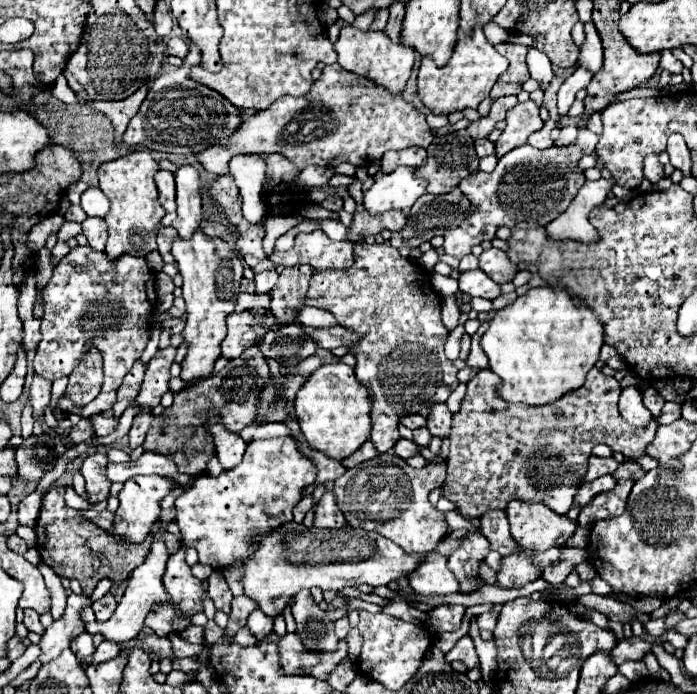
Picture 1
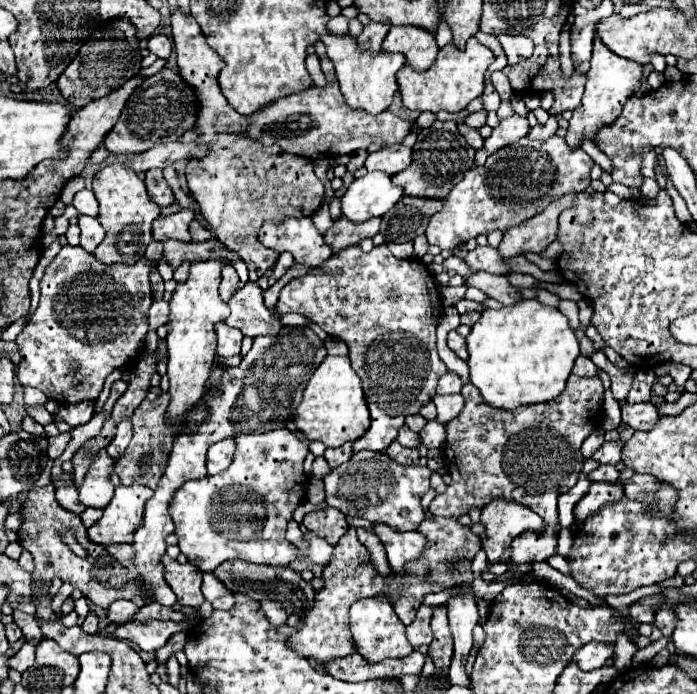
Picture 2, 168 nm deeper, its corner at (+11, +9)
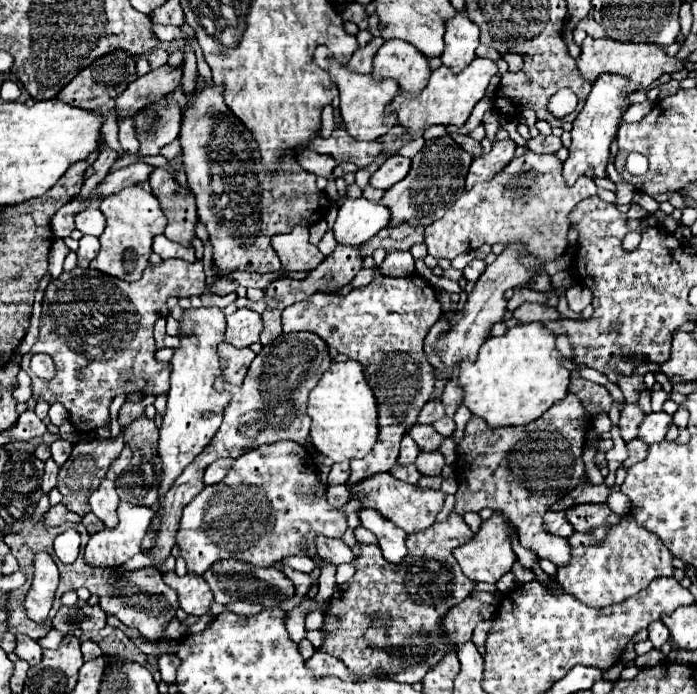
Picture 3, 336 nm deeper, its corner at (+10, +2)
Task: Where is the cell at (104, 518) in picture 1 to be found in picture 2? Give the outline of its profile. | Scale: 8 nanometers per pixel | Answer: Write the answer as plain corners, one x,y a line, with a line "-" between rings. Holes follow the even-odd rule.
67,486
67,488
57,488
57,502
63,506
63,508
67,508
67,510
71,510
71,512
75,512
75,514
81,514
83,510
85,510
85,506
79,502
79,498
77,498
77,488
75,486

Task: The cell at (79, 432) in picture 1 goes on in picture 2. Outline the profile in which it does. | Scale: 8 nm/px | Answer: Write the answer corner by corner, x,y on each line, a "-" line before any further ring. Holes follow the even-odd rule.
71,430
63,432
63,434
57,434
57,436
51,436
49,438
49,448
47,448
49,458
59,458
69,442
71,442

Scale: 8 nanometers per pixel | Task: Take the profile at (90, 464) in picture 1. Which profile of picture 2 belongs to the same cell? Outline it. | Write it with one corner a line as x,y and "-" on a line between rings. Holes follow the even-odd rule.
99,450
89,466
83,484
79,486
79,500
91,508
105,508
113,496
113,484
109,480
113,472
113,458
107,450

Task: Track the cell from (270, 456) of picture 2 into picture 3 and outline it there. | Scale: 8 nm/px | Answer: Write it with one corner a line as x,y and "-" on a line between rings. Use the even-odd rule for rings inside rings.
278,441
246,451
234,459
228,475
216,483
204,487
184,509
176,545
186,561
190,573
204,573
212,563
220,559
240,559
256,567
270,567
285,557
306,555
316,557
316,537
340,537
346,531
346,513
334,509
326,499
326,485
320,481
316,463
308,451
294,441

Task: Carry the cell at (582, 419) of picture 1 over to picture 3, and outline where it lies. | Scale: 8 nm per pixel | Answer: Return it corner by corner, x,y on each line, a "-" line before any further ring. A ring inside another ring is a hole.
566,395
562,401
558,401
558,403
554,403
538,421
532,421
532,425
524,425
524,427
506,427
506,429
490,429
484,421
478,421
478,417
472,417
470,421
468,421
468,425
466,425
466,429
464,429
464,439
462,439
462,443
460,443
460,447
458,447
458,459
456,459
456,475
458,475
458,491
456,491
456,507
454,507
454,511
458,513
458,515
464,515
464,513
468,513
468,511
480,511
480,509
484,509
484,507
490,507
492,511
500,511
500,513
504,513
512,523
514,523
514,527
516,527
516,531
518,531
518,535
520,535
520,543
526,547
526,549
532,549
540,559
550,559
556,567
564,567
564,565
568,565
570,563
570,551
572,551
572,547
570,547
570,543
566,541
566,539
562,539
562,537
556,537
556,535
550,535
550,533
546,533
544,529
542,529
542,517
544,517
544,513
560,499
560,497
564,497
566,493
570,493
574,487
578,487
580,483
582,483
582,477
584,477
584,461
582,461
582,449
584,449
584,429
582,429
582,421
584,421
586,417
584,417
584,409
582,409
582,403
574,397
574,395

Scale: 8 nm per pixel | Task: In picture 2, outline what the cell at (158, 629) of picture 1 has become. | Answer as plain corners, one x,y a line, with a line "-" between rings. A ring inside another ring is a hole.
117,600
113,602
109,606
109,610
107,610
107,618
111,620
111,622
129,622
133,616
135,616
135,612
139,610
139,606
135,606
135,604
129,600

